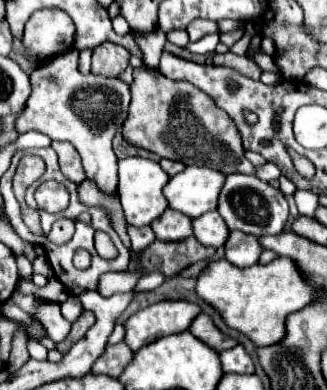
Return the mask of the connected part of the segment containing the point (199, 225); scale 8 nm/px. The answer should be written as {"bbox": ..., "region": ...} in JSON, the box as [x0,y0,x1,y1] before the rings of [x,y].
{"bbox":[192,210,230,248],"region":[[[216,210],[208,212],[208,214],[202,214],[200,218],[192,220],[192,228],[194,228],[194,238],[200,244],[214,246],[214,248],[224,246],[228,234],[230,234],[226,222],[220,218],[220,214]]]}

